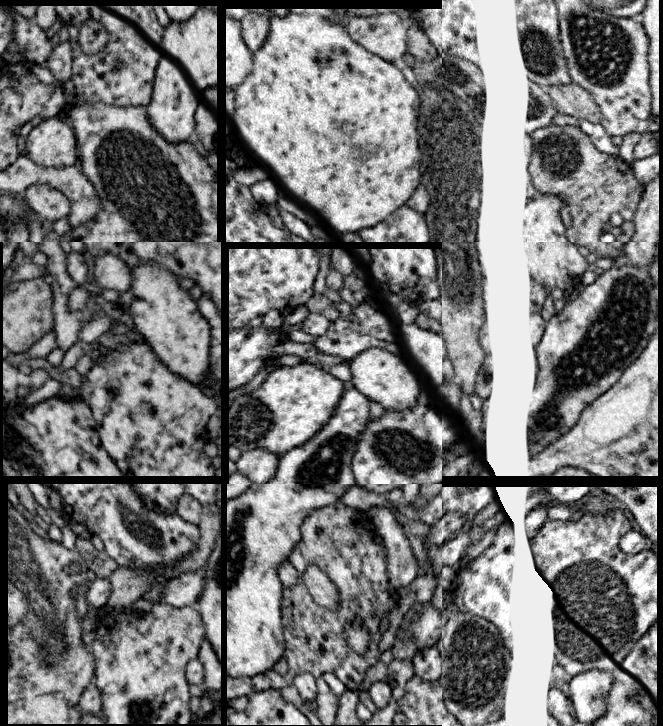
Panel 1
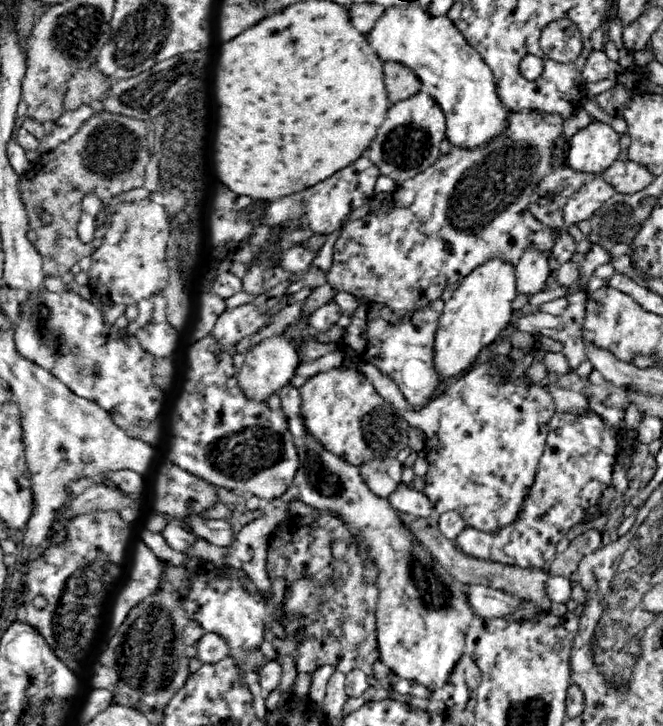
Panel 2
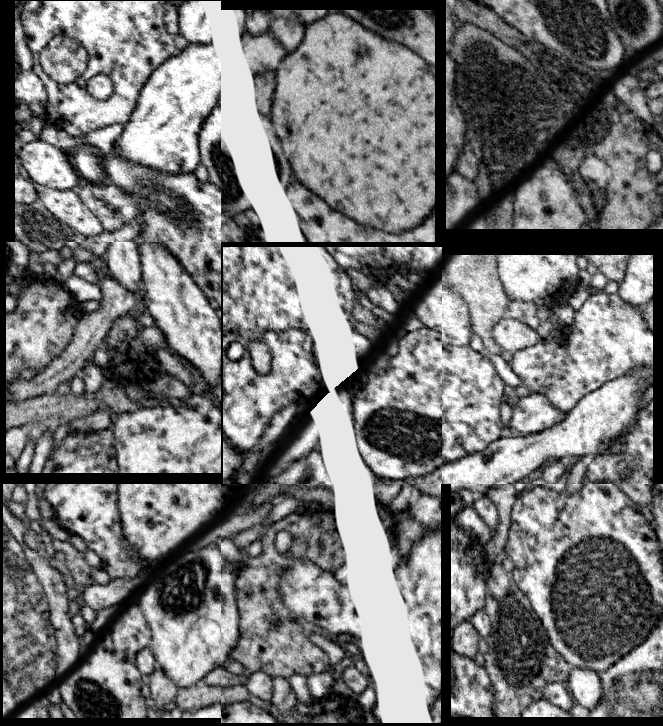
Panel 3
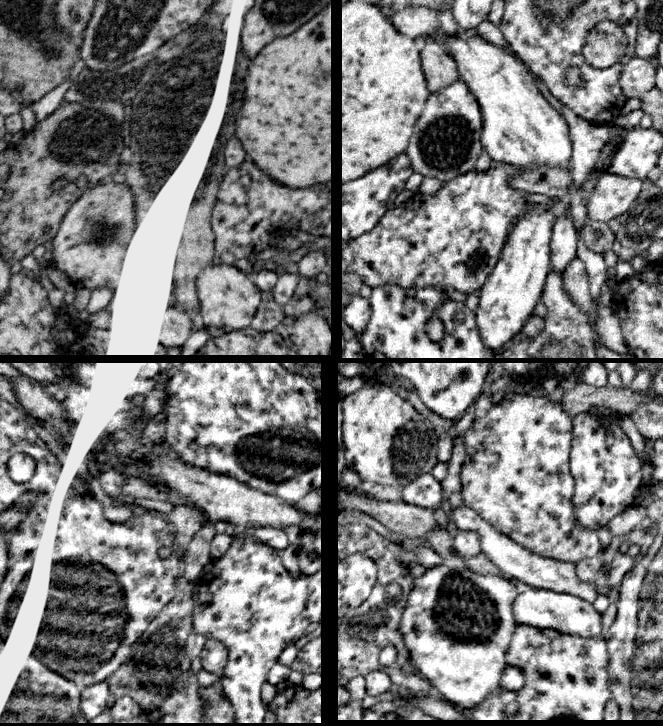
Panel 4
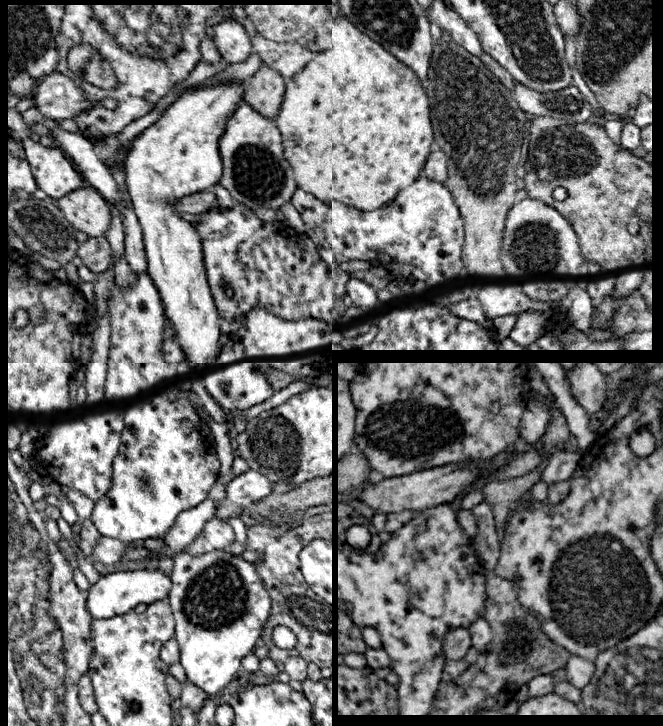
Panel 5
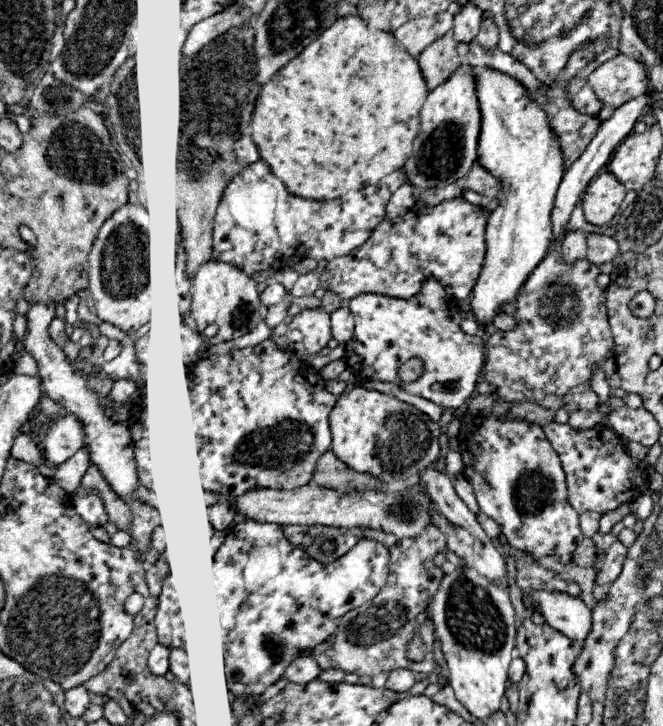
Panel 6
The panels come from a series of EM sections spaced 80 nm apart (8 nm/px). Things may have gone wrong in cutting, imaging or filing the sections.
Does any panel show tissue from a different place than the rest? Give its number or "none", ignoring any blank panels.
none

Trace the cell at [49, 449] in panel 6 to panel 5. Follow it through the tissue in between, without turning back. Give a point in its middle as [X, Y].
[589, 385]

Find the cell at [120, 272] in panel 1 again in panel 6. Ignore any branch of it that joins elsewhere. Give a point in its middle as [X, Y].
[609, 133]

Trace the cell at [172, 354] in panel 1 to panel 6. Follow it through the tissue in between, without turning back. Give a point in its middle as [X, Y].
[514, 142]

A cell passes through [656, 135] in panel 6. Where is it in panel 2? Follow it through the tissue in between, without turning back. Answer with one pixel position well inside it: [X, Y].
[593, 151]

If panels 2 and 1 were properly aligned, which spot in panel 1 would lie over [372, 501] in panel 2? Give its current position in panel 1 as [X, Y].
[264, 490]

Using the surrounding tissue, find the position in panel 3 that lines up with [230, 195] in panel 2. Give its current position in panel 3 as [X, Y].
[422, 232]

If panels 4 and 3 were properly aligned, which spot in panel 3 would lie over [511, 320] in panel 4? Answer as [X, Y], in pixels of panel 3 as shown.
[185, 333]

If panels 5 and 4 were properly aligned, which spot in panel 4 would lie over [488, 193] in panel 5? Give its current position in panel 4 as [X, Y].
[161, 172]

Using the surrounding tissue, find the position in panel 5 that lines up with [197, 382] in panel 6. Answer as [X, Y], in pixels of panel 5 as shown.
[481, 342]

